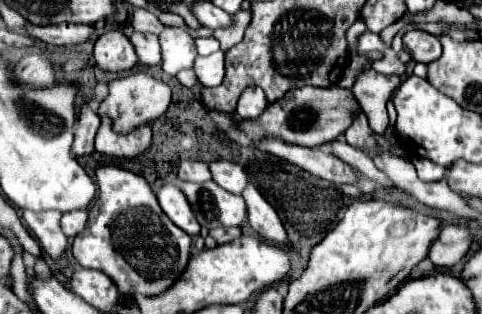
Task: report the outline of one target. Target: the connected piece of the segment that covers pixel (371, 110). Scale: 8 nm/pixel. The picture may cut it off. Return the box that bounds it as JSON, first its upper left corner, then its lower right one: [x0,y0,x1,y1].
[352,69,400,133]

